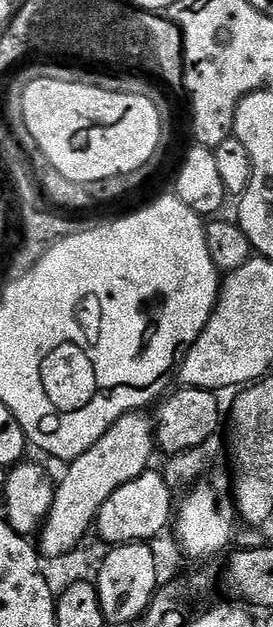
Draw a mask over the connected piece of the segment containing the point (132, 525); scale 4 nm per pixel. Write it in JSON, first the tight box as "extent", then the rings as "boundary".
{"extent":[94,471,174,546],"boundary":[[[146,471],[130,479],[130,483],[122,483],[122,487],[118,487],[118,491],[114,491],[114,495],[110,495],[106,503],[102,503],[94,529],[95,532],[100,532],[101,539],[106,543],[105,546],[129,545],[135,541],[152,543],[167,525],[169,528],[170,520],[174,515],[174,503],[170,493],[172,491],[164,479],[163,472],[152,472]]]}

